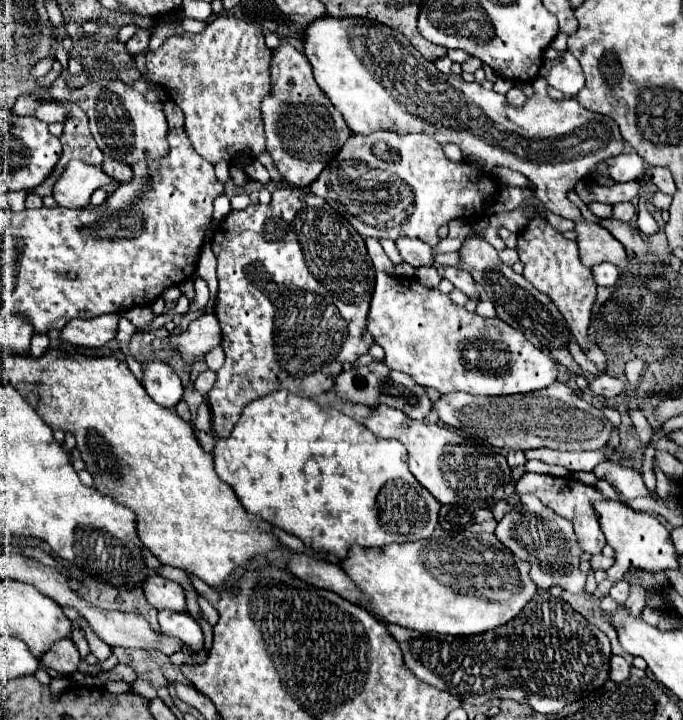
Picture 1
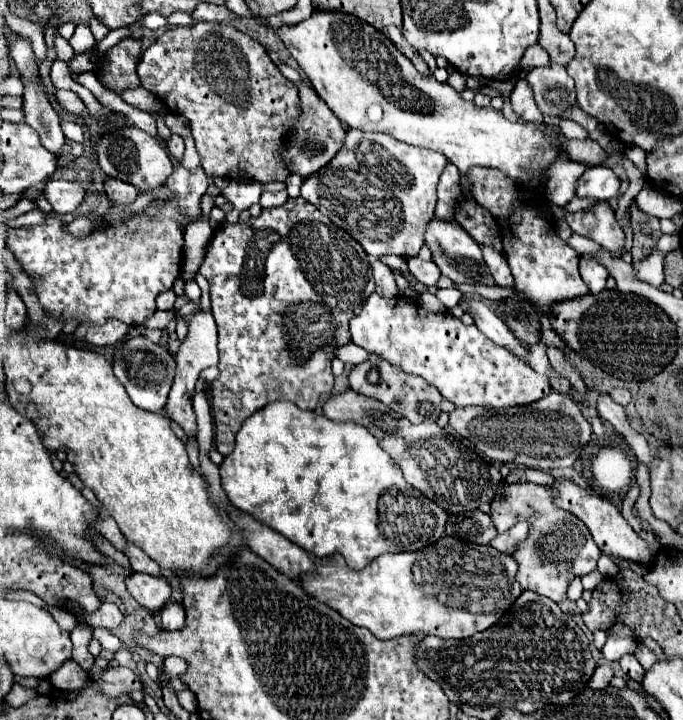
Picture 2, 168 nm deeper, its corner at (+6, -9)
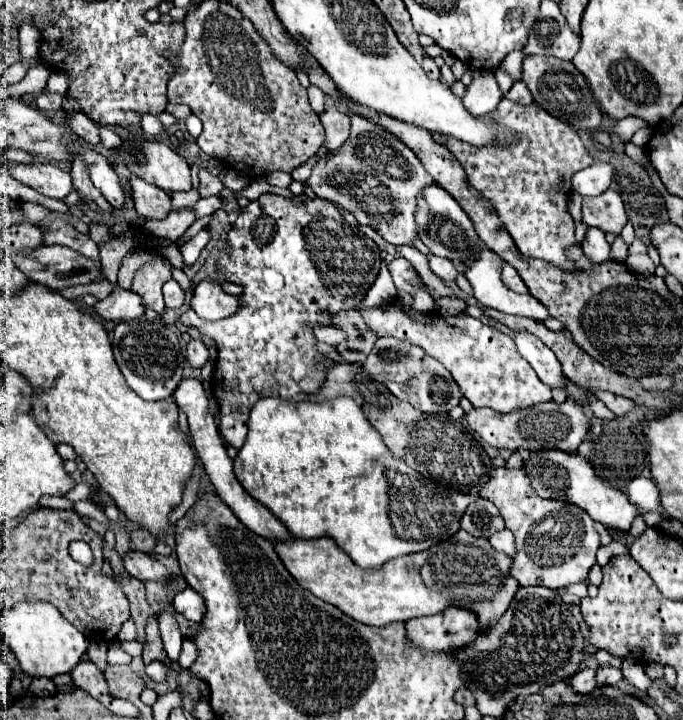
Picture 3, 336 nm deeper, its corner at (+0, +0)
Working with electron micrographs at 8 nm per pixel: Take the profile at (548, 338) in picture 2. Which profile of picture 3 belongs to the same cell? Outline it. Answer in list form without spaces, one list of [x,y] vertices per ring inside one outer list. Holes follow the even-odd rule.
[[[483,248],[479,250],[479,254],[469,262],[465,264],[465,270],[463,274],[467,276],[467,280],[471,282],[473,290],[475,290],[475,298],[481,306],[485,308],[493,308],[493,310],[499,310],[499,312],[505,312],[505,314],[517,314],[517,316],[527,316],[527,318],[533,318],[537,322],[543,322],[549,312],[547,308],[533,296],[521,296],[521,294],[515,294],[513,290],[505,288],[505,284],[501,282],[501,268],[503,268],[503,260],[489,248]]]

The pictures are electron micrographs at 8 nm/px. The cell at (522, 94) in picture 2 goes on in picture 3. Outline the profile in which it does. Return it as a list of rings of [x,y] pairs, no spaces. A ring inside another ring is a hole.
[[[517,80],[517,82],[511,86],[511,90],[505,94],[505,98],[513,100],[513,102],[517,102],[517,104],[531,104],[531,102],[533,102],[531,92],[527,90],[527,86],[525,86],[521,80]]]

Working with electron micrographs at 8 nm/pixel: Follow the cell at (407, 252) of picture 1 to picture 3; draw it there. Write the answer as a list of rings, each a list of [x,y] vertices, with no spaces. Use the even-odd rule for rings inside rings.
[[[433,256],[433,258],[429,258],[429,266],[431,266],[431,270],[433,270],[439,278],[443,278],[445,282],[455,282],[457,276],[459,276],[459,272],[457,272],[457,268],[453,266],[451,260]]]

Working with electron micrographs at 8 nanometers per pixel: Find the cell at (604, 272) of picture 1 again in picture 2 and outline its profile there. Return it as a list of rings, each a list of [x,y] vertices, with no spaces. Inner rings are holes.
[[[581,257],[579,271],[581,271],[581,277],[583,277],[585,285],[589,287],[589,291],[593,295],[605,289],[605,281],[607,281],[609,273],[607,273],[607,269],[603,265],[599,265],[597,261],[593,261],[589,257]]]

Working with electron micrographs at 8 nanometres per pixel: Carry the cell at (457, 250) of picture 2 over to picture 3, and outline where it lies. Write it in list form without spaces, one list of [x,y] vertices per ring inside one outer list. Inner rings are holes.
[[[431,184],[429,188],[425,188],[425,192],[421,192],[421,196],[417,196],[417,230],[419,230],[419,238],[423,240],[423,244],[435,256],[453,260],[459,266],[473,260],[473,256],[477,256],[481,248],[481,240],[469,216],[461,210],[455,198],[449,196],[449,192],[441,190],[441,186],[437,184]]]

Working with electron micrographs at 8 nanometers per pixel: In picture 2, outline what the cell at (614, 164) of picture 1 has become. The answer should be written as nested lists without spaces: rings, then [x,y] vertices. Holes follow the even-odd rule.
[[[589,167],[577,181],[577,195],[579,197],[593,197],[599,201],[609,201],[617,197],[621,187],[619,177],[611,167]]]

